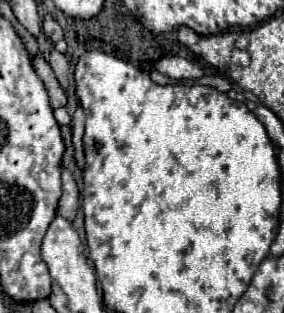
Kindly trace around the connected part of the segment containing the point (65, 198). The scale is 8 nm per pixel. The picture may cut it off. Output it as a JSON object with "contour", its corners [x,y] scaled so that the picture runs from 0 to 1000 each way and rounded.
{"contour":[[[218,546],[218,636],[204,649],[204,687],[218,687],[225,700],[239,706],[261,706],[268,700],[268,674],[275,674],[275,636],[282,636],[282,610],[275,610],[275,591],[254,565],[246,546]]]}

